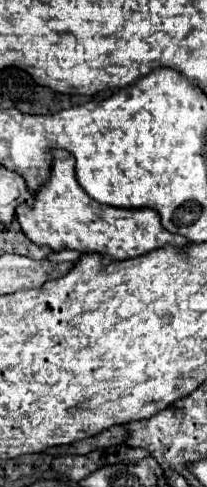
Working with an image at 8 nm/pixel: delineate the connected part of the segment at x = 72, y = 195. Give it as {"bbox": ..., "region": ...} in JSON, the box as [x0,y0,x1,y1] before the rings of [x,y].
{"bbox":[17,149,187,261],"region":[[[51,149],[53,165],[47,181],[33,191],[35,203],[19,205],[17,221],[27,239],[37,245],[47,245],[53,251],[75,249],[81,253],[99,253],[111,261],[139,257],[151,249],[159,249],[167,243],[187,245],[183,235],[175,235],[161,225],[161,217],[153,209],[117,209],[101,205],[91,199],[75,179],[75,159],[63,149]]]}

